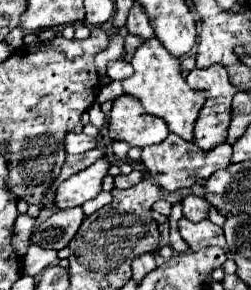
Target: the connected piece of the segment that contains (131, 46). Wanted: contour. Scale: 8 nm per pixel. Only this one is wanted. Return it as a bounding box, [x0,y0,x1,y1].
[125,34,143,60]

